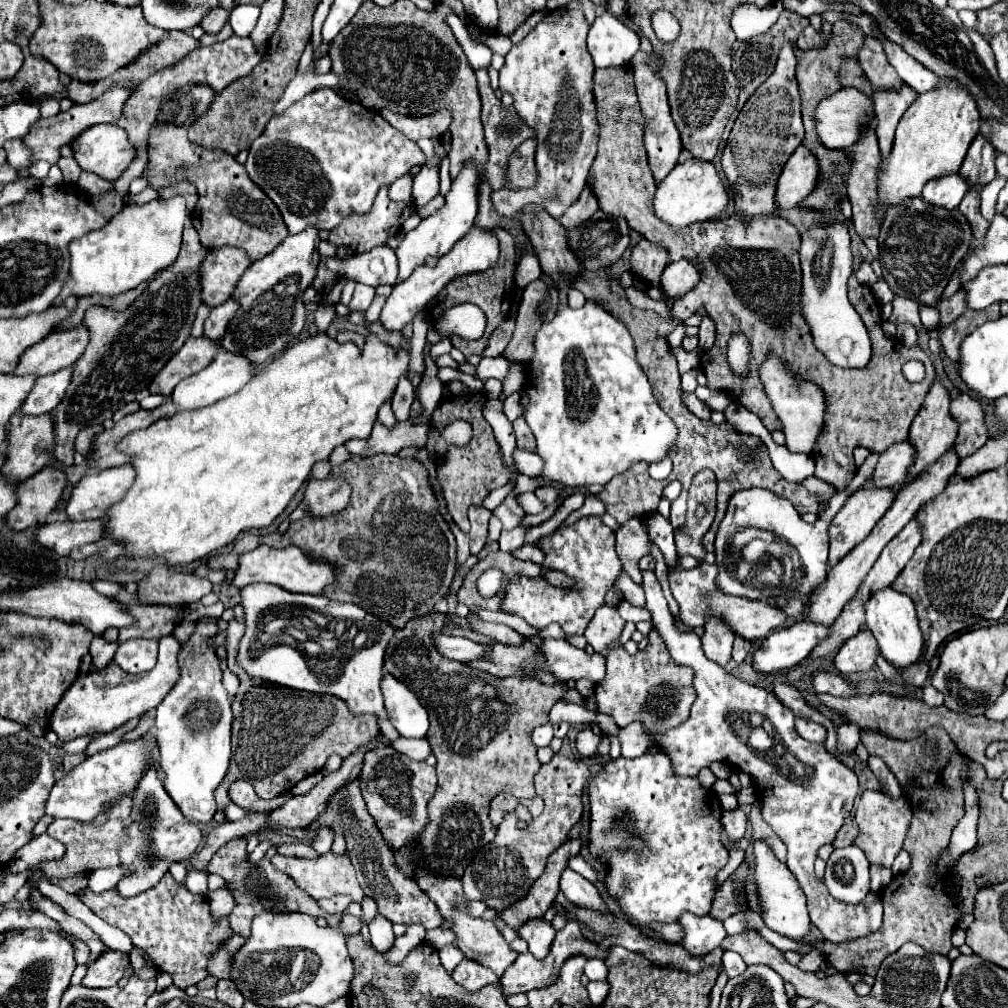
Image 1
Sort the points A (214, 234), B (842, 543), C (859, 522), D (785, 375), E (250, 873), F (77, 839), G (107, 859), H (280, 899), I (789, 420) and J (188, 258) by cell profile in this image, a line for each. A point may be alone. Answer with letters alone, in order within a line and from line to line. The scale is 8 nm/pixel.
A
B C
D I
E H
F G
J

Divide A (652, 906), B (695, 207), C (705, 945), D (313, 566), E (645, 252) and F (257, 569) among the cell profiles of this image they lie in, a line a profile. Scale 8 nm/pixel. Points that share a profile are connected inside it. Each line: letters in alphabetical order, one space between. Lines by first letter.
A
B
C
D F
E

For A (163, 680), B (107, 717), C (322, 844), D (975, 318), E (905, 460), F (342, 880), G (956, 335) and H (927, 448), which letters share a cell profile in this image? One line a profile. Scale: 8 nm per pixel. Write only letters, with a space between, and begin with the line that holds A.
A B
C
D G
E
F
H

